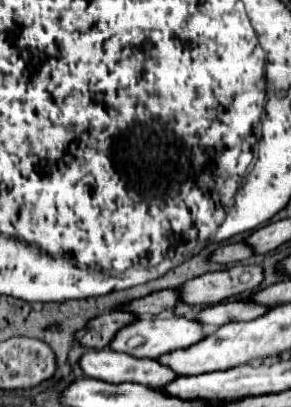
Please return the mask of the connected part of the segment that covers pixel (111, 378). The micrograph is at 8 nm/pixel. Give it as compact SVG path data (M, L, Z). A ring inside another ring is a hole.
M108 347L100 351L86 351L80 359L80 367L86 377L102 379L106 383L132 381L148 387L164 387L178 377L172 369L160 365L154 359L138 359L126 353L110 351Z

